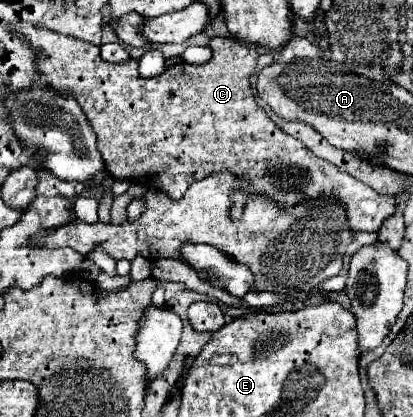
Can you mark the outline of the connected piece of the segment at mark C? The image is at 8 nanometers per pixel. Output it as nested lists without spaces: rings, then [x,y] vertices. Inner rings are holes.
[[[29,24],[17,26],[35,48],[41,48],[41,74],[47,76],[49,86],[55,90],[71,92],[81,106],[85,118],[89,120],[93,132],[97,134],[97,148],[103,156],[105,170],[115,180],[127,180],[143,184],[151,190],[165,192],[171,200],[181,200],[187,188],[211,176],[213,172],[227,170],[233,176],[247,182],[247,188],[237,188],[231,196],[231,218],[237,220],[243,214],[249,196],[263,196],[275,200],[279,208],[293,208],[305,200],[335,196],[343,204],[349,228],[353,232],[369,230],[377,232],[385,218],[395,210],[393,196],[381,196],[367,184],[355,180],[347,172],[341,172],[329,160],[323,160],[309,152],[309,148],[295,136],[283,132],[263,108],[257,106],[249,78],[257,66],[257,44],[247,44],[237,38],[217,38],[217,52],[203,66],[193,64],[175,64],[169,66],[163,74],[153,78],[141,78],[137,72],[137,60],[127,60],[121,64],[105,62],[99,56],[99,46],[81,42],[57,32],[43,28],[33,28]]]

